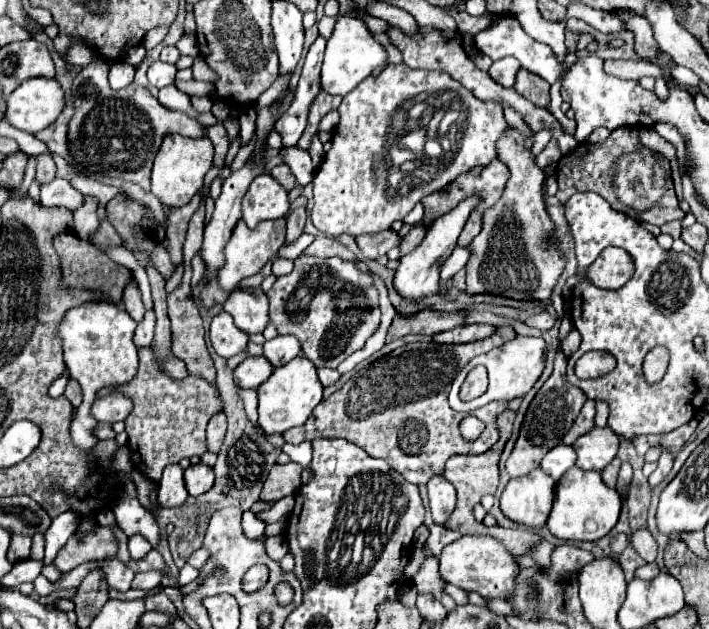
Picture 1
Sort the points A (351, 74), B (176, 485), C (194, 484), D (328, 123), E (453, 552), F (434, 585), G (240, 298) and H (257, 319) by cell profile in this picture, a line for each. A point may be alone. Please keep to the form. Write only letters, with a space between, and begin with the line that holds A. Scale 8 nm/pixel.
A
B
C
D
E
F
G H

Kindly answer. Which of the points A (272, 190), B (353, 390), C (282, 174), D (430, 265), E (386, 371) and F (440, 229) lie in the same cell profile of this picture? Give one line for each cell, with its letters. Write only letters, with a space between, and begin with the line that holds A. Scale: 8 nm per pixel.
A
B E
C
D F

